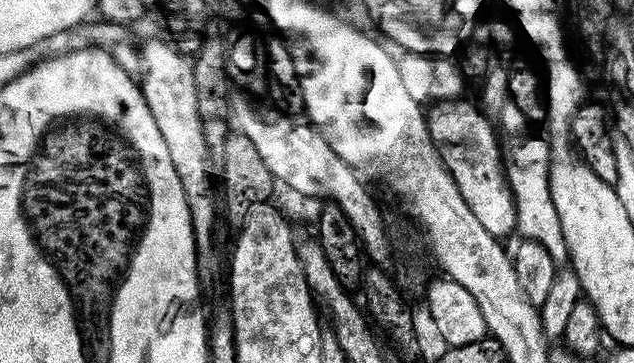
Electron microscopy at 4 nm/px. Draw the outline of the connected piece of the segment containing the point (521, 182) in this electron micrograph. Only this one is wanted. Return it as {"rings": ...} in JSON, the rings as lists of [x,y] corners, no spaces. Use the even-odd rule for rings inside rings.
{"rings":[[[545,137],[530,138],[521,146],[516,142],[510,150],[512,164],[514,169],[507,173],[507,181],[512,185],[512,193],[514,196],[514,209],[518,215],[516,218],[516,230],[523,238],[532,238],[541,246],[547,248],[561,247],[562,241],[562,225],[558,219],[558,213],[554,207],[554,196],[549,194],[549,144]]]}

